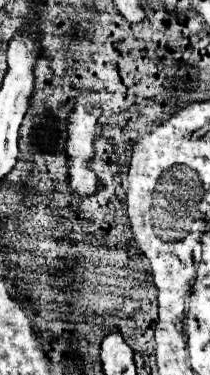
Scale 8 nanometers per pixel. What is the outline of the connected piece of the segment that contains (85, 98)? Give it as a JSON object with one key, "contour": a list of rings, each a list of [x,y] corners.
{"contour":[[[88,90],[88,92],[82,92],[74,98],[74,106],[68,114],[68,140],[64,144],[64,152],[66,152],[66,158],[68,158],[68,186],[70,186],[70,192],[80,196],[80,198],[90,198],[98,192],[98,176],[90,170],[90,160],[94,158],[94,136],[96,136],[96,122],[102,114],[102,108],[100,108],[100,96],[98,92],[94,90]]]}

